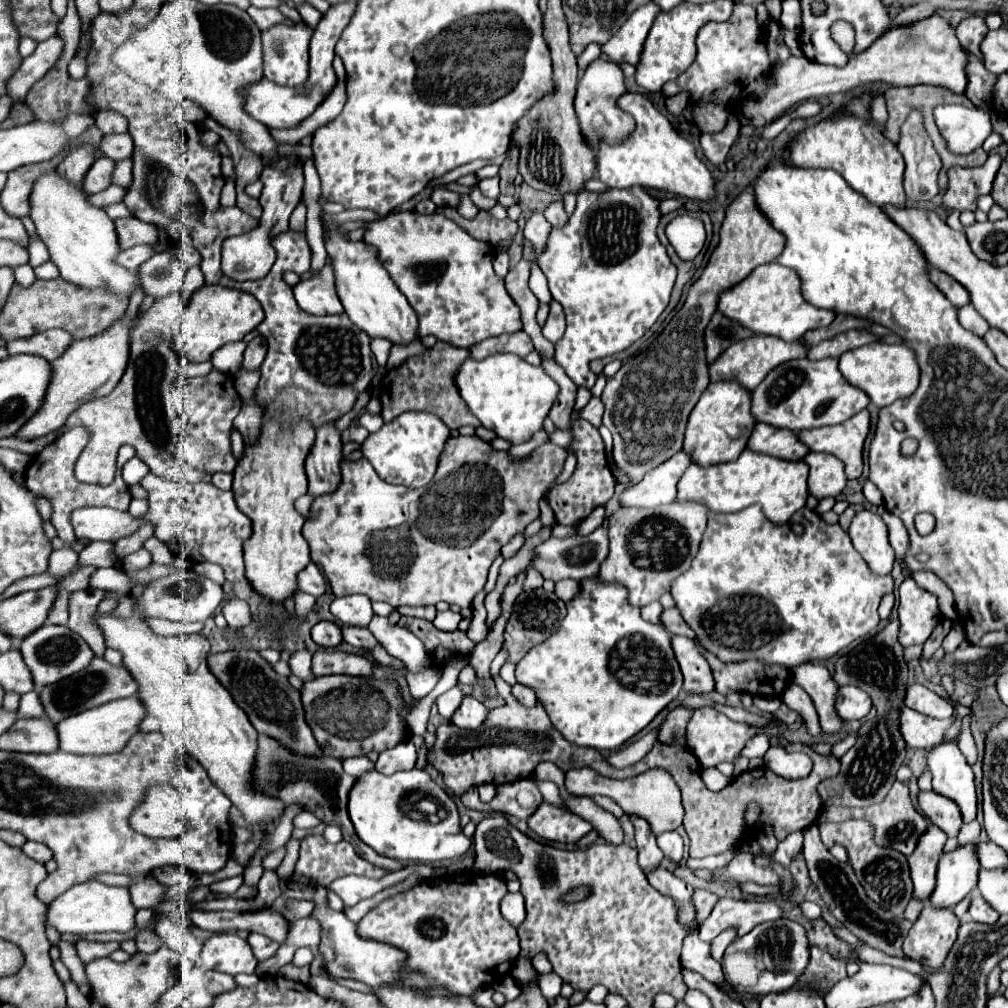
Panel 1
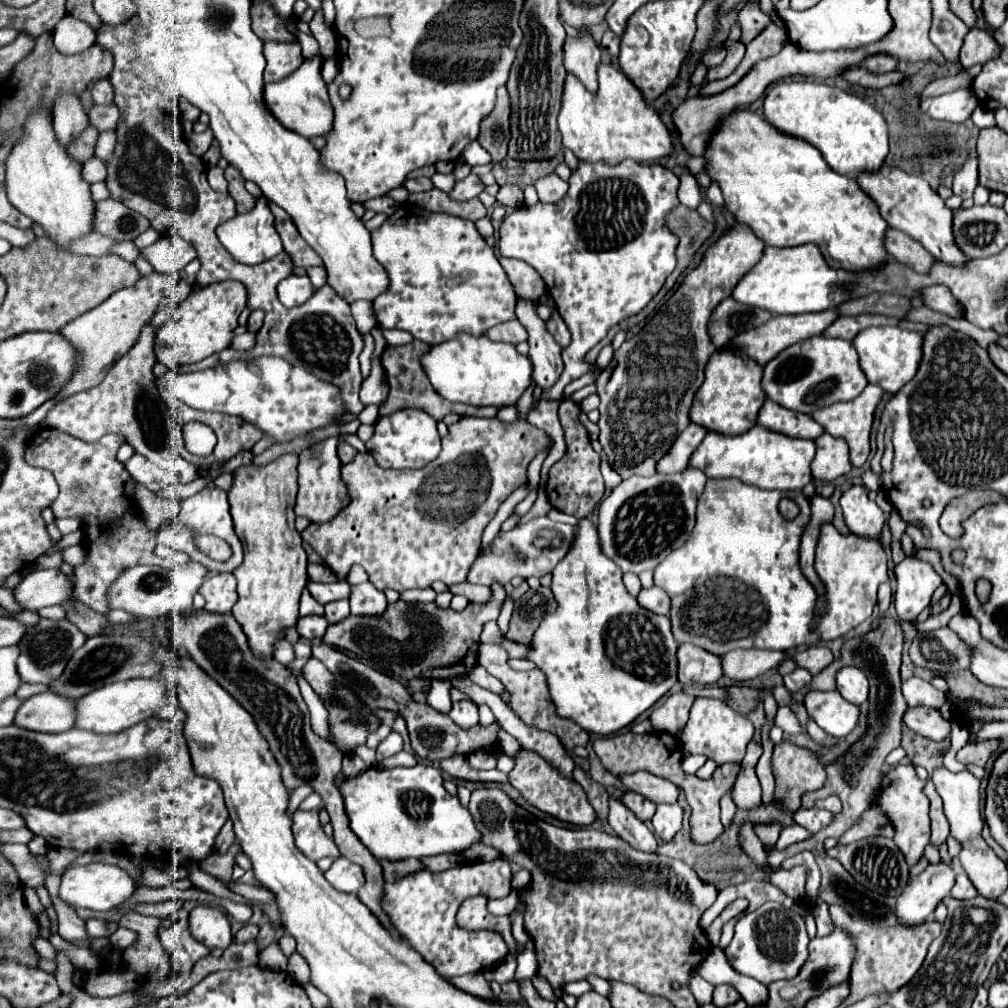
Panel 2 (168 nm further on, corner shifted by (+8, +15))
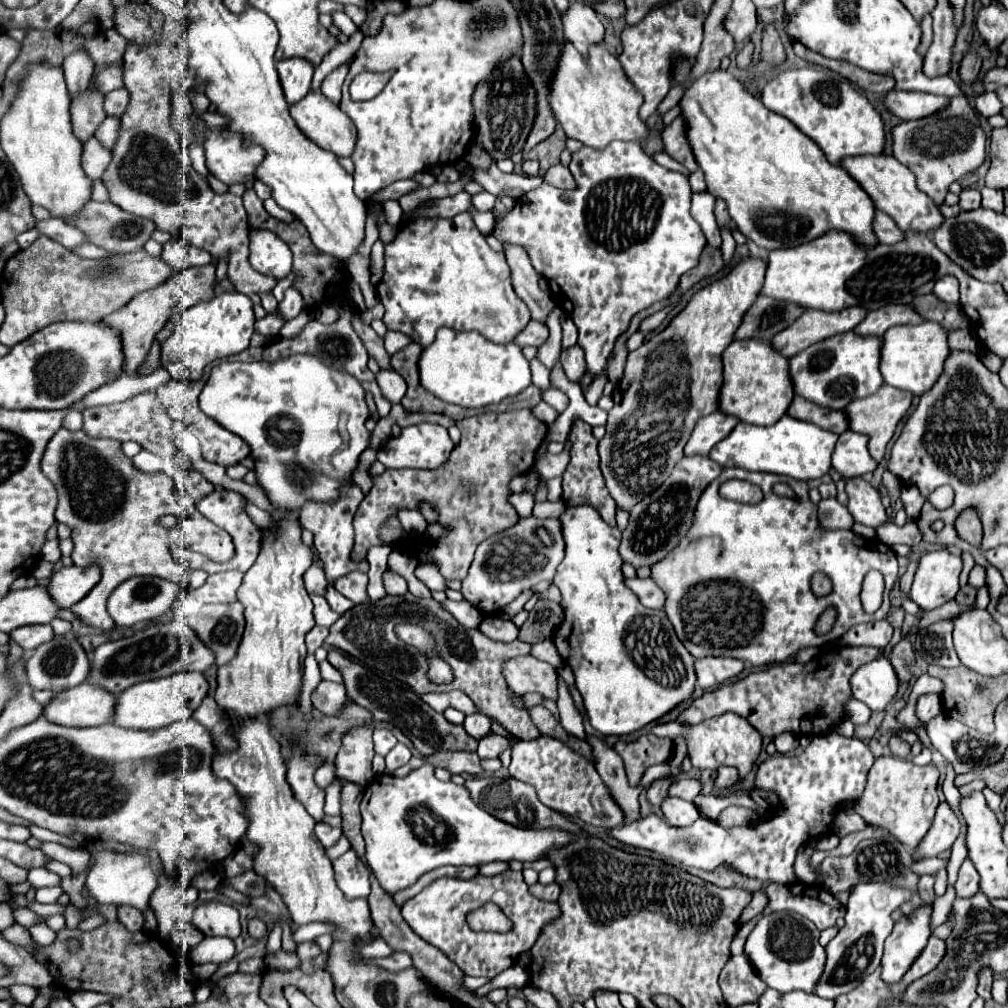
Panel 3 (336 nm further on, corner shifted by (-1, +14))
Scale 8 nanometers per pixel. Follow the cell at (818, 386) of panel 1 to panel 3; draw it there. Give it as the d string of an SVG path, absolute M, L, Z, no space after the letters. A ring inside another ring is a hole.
M843 332L811 344L797 356L789 358L789 374L795 394L817 406L843 410L851 400L877 392L877 388L883 384L879 372L879 346L881 338L857 336L853 332Z

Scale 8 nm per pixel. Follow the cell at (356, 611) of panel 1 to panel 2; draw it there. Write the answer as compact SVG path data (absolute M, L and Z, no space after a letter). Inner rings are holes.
M308 581L306 589L310 591L310 595L326 605L328 601L336 601L340 597L348 597L348 583L346 581L338 581L338 583L316 583L316 581Z

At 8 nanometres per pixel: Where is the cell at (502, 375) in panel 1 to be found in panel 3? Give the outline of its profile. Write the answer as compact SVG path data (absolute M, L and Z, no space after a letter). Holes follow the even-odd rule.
M441 328L433 346L427 346L421 354L419 376L425 390L449 404L465 408L499 404L509 396L517 396L531 384L529 360L515 342L495 344L487 338L481 338L481 334L475 330L457 332L449 328Z

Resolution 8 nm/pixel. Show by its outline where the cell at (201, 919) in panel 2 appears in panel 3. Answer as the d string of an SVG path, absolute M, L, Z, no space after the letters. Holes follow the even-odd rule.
M205 902L193 910L193 926L205 936L227 936L237 938L241 934L239 912L225 902Z

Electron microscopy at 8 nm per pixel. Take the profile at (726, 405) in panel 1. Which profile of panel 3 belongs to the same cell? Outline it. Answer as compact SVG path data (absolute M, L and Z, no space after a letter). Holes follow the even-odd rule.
M735 340L723 354L723 386L719 394L719 412L735 416L741 422L771 426L791 404L795 392L789 378L787 358L769 348L769 342Z

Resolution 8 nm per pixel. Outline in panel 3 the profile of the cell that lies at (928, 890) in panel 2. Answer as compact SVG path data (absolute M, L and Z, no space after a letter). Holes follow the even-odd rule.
M923 904L911 914L903 914L901 920L895 922L891 936L885 940L885 952L881 960L881 978L885 982L901 980L913 960L927 946L931 936L931 912L933 906Z

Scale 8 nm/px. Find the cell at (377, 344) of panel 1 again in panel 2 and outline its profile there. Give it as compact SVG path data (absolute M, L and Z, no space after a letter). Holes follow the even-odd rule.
M360 299L360 301L350 303L350 309L352 309L352 317L354 317L360 333L366 333L366 331L376 327L376 317L372 313L372 303Z

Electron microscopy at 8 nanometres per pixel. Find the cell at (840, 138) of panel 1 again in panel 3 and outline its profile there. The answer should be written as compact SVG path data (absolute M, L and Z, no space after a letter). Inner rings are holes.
M823 68L787 70L773 78L761 94L763 104L807 134L825 152L831 164L841 164L847 156L881 154L885 150L885 124L865 96L843 80L825 80Z

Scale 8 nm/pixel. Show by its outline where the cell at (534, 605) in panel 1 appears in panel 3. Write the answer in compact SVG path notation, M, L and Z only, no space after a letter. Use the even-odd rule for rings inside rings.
M543 598L535 604L535 608L529 612L529 618L521 626L519 640L529 644L541 642L553 634L553 630L561 624L561 620L563 620L561 606L557 602Z

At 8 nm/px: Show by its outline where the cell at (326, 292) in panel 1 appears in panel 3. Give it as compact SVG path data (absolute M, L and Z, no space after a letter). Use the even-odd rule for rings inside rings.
M287 288L287 290L285 290L285 298L283 298L283 302L279 304L277 310L285 316L285 320L291 320L291 318L299 316L303 308L305 308L303 294L297 292L297 288Z

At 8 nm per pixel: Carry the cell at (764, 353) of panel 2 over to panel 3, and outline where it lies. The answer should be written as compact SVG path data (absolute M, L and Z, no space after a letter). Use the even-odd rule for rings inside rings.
M859 306L845 308L837 314L825 314L823 310L805 310L805 314L801 314L801 318L793 322L793 326L773 336L771 346L779 354L791 358L805 350L807 346L815 344L817 340L825 340L829 336L853 330L863 318L865 310Z

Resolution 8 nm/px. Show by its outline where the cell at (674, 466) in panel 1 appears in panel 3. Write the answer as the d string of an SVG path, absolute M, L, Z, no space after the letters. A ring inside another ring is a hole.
M713 412L713 414L701 418L685 446L685 456L693 456L693 454L707 456L711 452L711 448L737 426L737 422L739 422L737 418L729 418L721 412L719 414Z

